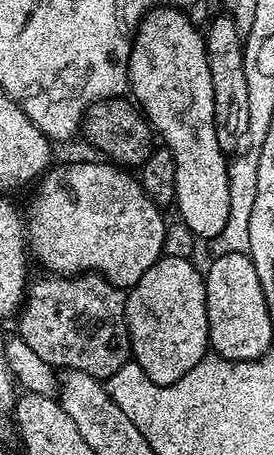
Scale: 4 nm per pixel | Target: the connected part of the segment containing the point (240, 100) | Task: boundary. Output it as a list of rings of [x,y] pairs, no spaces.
[[[231,16],[215,18],[211,27],[205,30],[205,45],[207,47],[207,63],[213,82],[213,112],[215,113],[215,131],[217,144],[228,156],[235,155],[240,135],[248,127],[249,84],[245,80],[245,64],[243,52],[245,38],[238,23]]]

